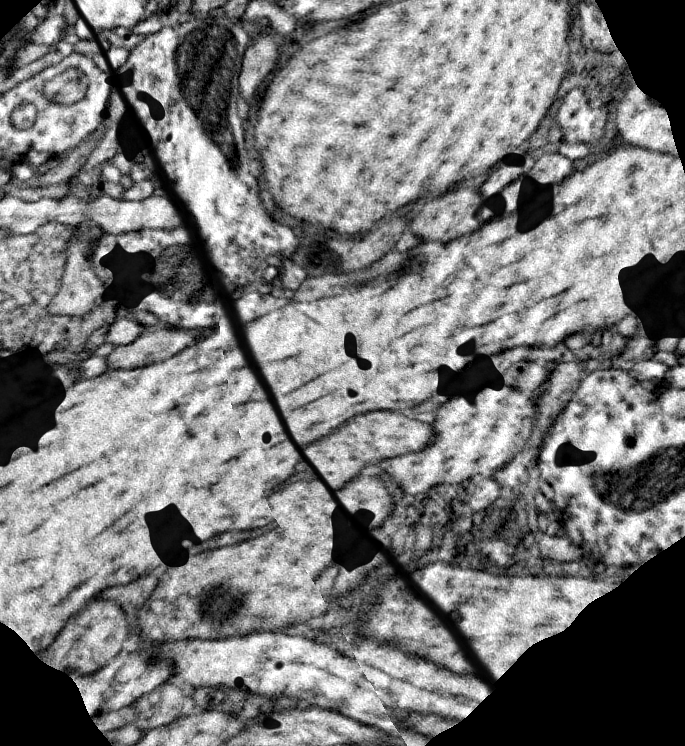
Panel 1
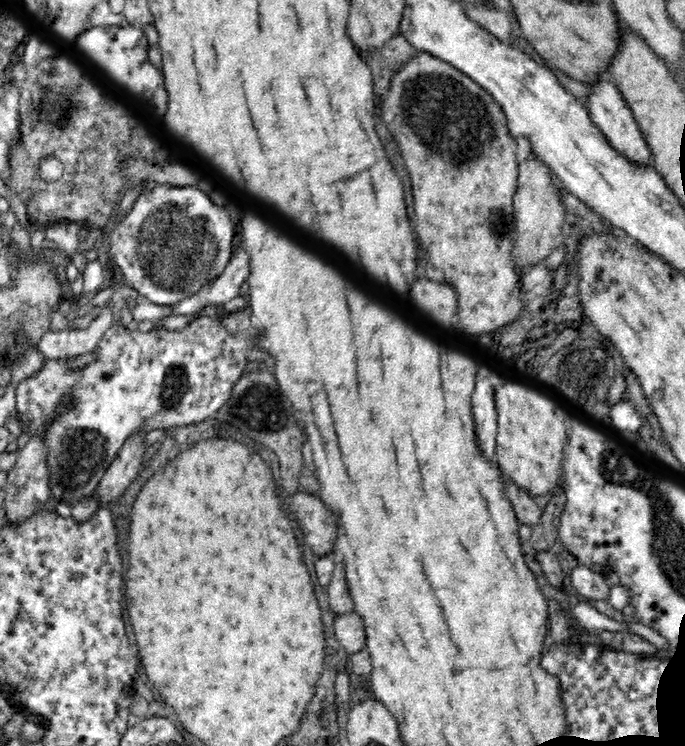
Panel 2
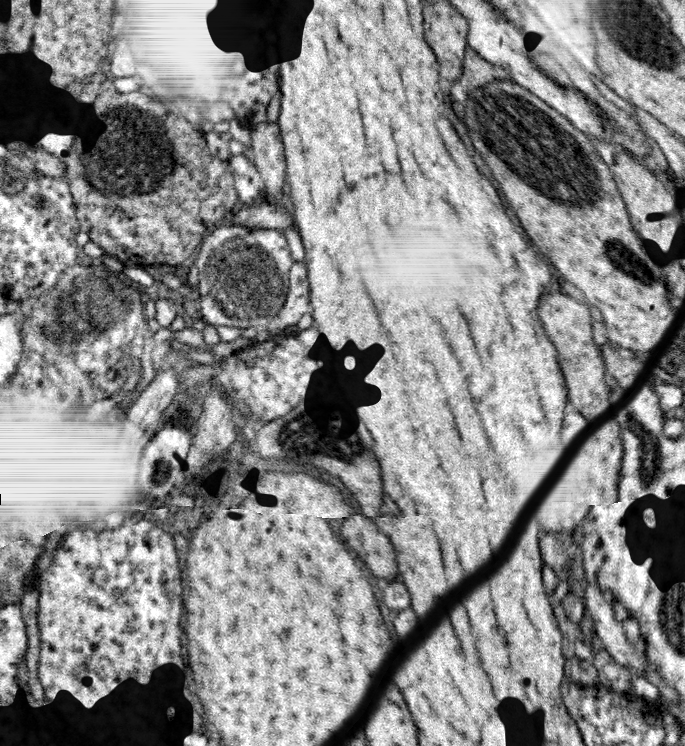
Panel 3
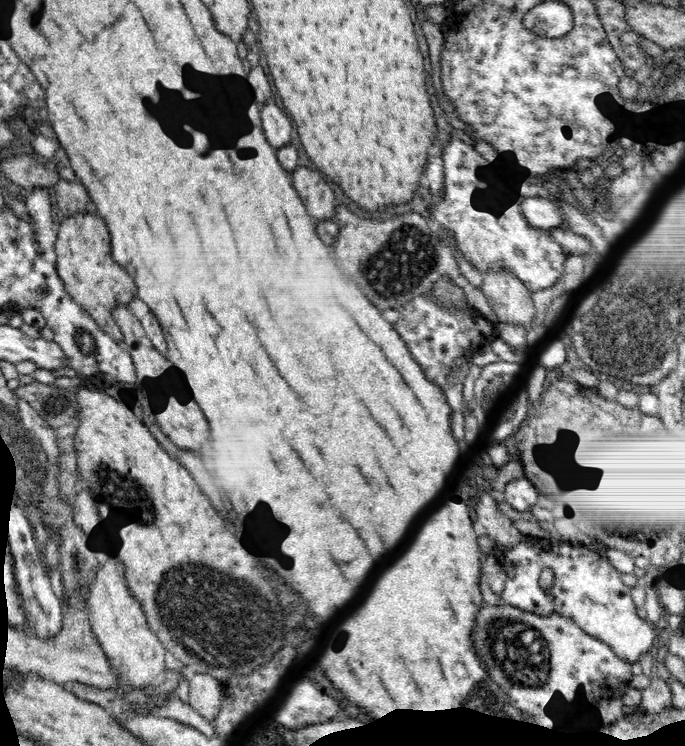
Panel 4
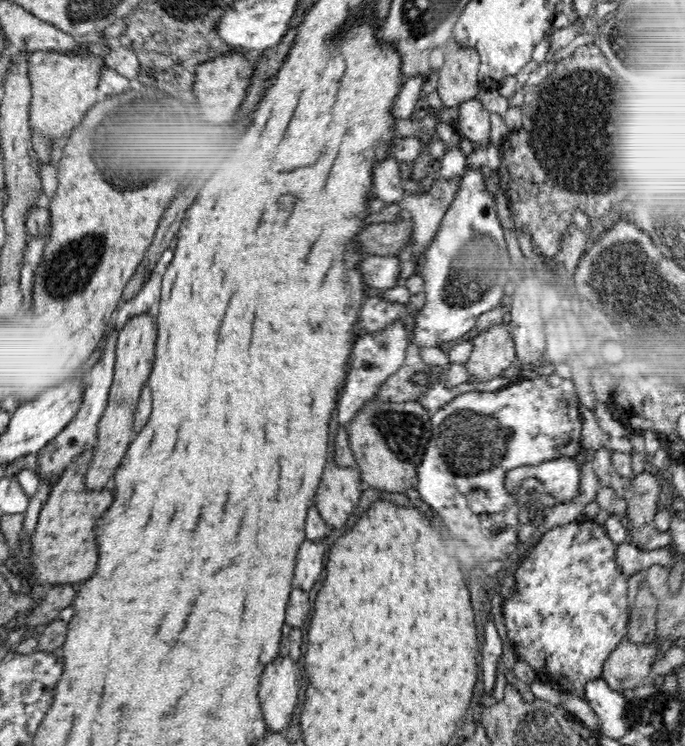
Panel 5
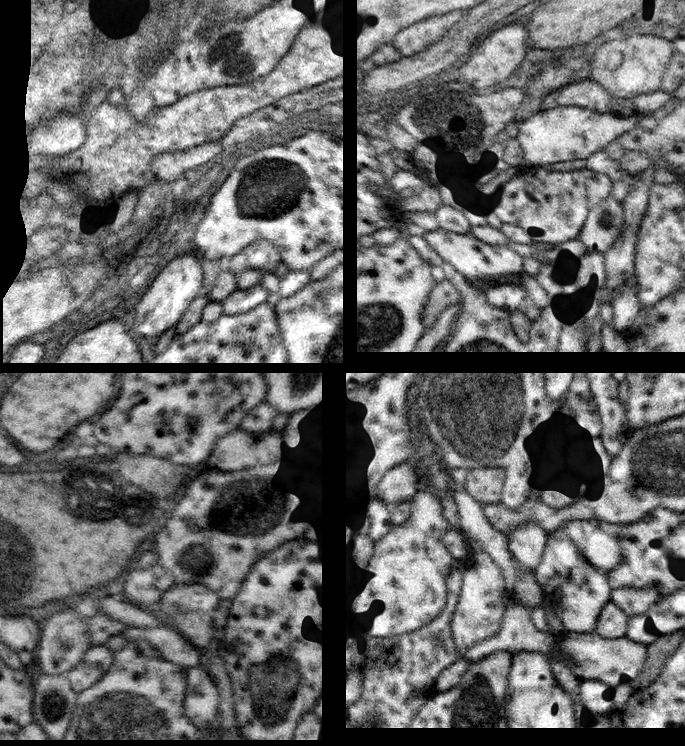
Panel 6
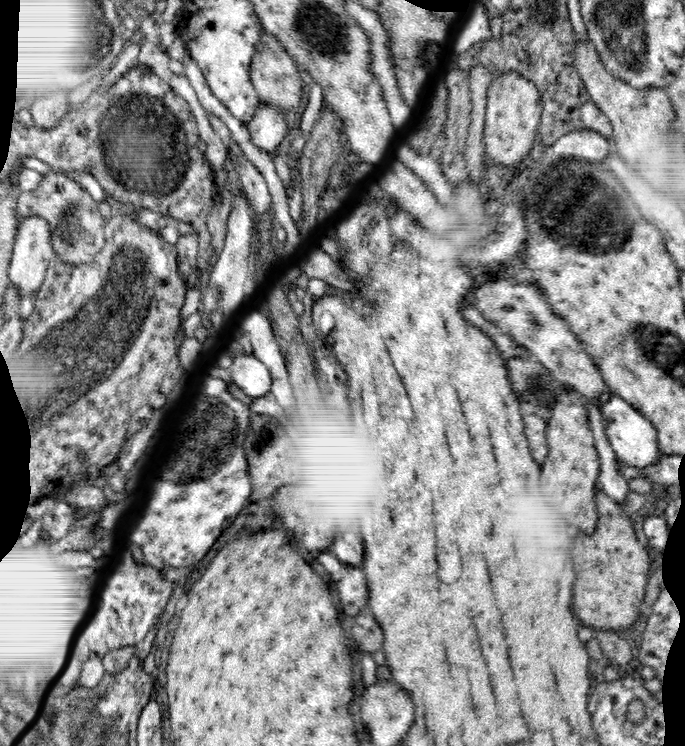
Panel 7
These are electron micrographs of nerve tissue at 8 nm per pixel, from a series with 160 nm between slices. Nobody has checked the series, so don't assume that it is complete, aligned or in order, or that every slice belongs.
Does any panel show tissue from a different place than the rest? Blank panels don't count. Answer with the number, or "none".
6

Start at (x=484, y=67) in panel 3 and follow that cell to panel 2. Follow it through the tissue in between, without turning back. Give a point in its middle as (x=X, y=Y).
(x=386, y=60)

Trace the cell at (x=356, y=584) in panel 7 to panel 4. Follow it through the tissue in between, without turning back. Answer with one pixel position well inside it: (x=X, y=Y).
(x=278, y=127)

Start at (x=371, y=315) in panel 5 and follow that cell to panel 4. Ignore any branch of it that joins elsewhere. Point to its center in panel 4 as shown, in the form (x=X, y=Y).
(x=435, y=329)

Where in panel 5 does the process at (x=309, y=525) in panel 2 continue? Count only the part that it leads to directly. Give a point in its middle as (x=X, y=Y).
(x=340, y=489)

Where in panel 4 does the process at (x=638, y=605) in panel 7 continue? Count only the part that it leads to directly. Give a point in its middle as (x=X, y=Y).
(x=84, y=254)

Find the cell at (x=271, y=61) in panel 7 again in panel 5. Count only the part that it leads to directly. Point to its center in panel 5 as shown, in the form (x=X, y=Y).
(x=459, y=78)

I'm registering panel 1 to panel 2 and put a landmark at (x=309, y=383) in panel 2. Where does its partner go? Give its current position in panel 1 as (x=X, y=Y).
(x=322, y=301)

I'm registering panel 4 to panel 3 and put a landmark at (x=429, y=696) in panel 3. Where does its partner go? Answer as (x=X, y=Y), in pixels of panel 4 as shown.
(x=189, y=17)

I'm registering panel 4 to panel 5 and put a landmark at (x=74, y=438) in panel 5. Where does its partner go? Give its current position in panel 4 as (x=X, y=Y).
(x=93, y=343)

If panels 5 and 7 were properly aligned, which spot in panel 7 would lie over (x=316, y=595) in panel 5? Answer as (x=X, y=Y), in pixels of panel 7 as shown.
(x=337, y=631)

